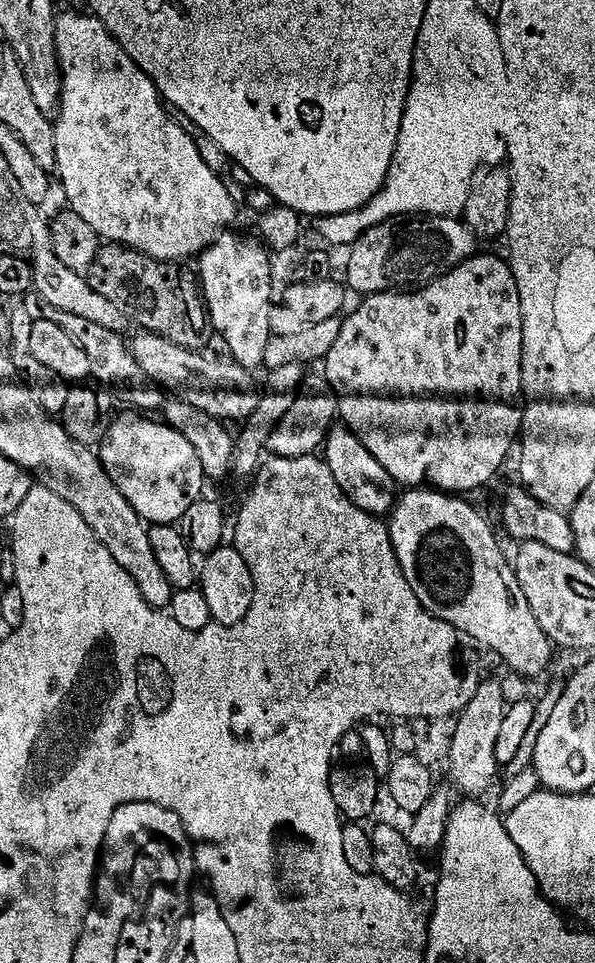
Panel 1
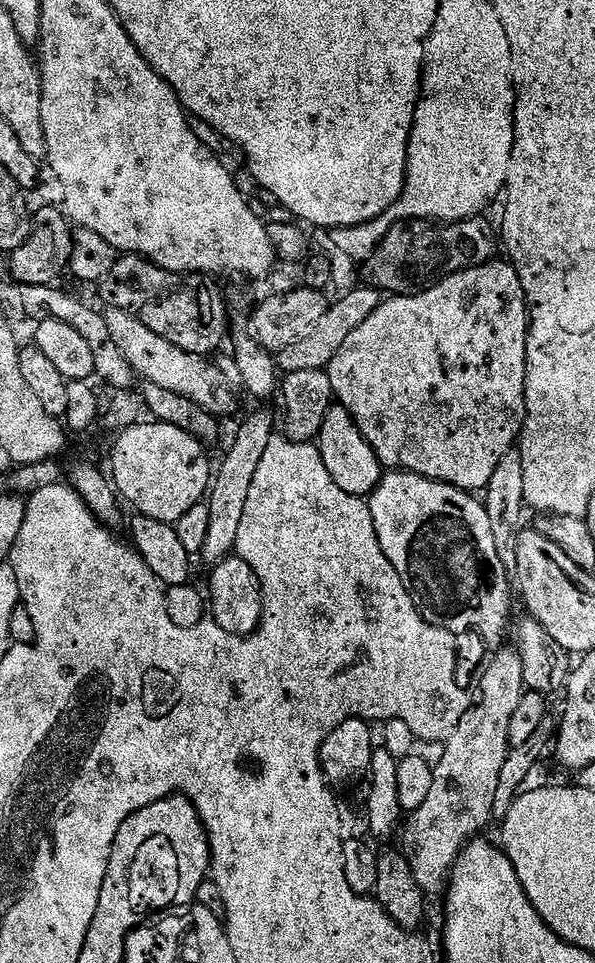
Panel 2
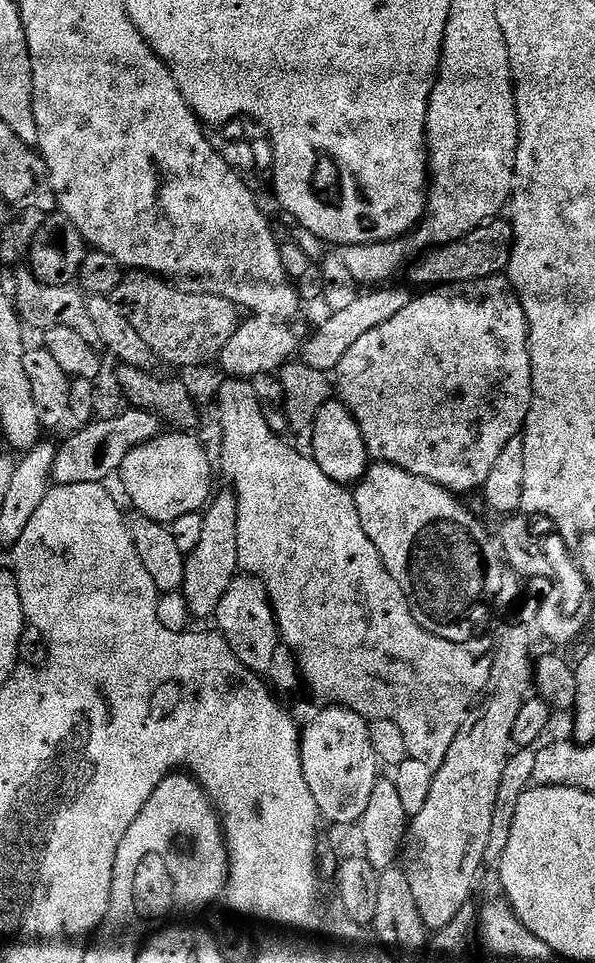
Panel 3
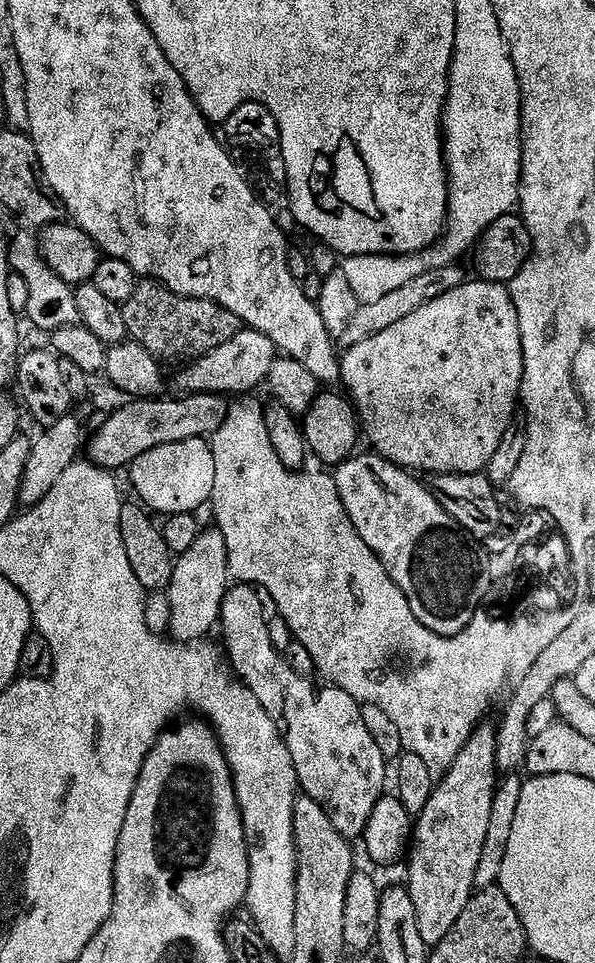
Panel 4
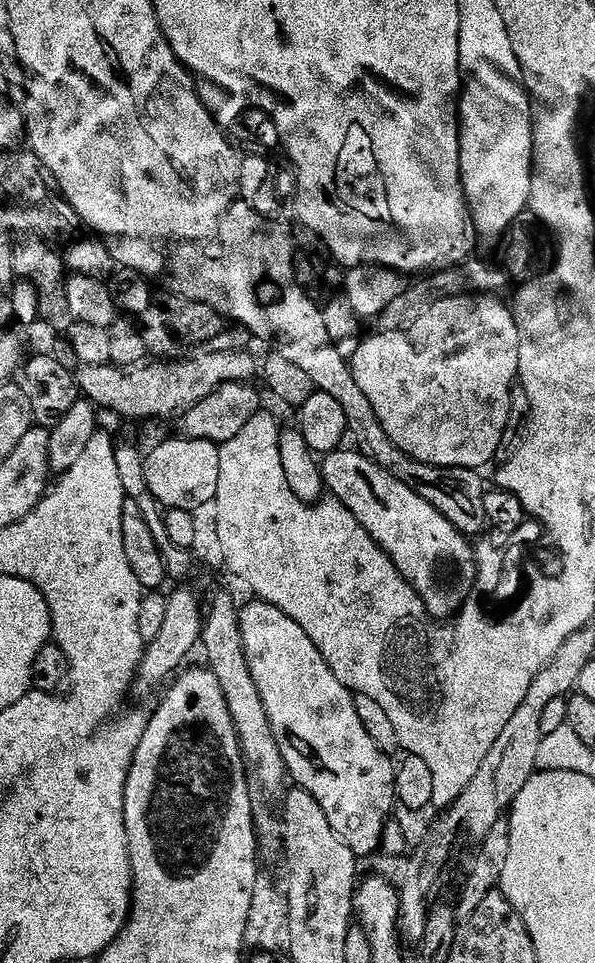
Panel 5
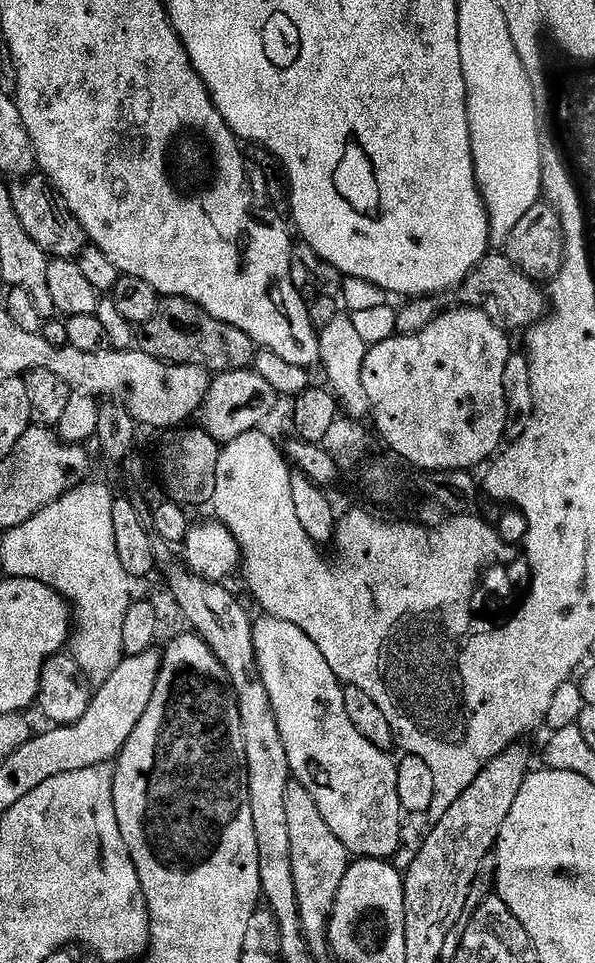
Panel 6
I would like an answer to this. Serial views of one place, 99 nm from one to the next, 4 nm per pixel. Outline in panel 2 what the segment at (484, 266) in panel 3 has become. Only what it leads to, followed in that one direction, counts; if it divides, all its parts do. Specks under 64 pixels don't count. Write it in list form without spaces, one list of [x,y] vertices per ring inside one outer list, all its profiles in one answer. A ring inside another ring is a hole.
[[[483,217],[441,225],[431,221],[411,221],[392,226],[370,259],[360,268],[361,281],[390,296],[413,296],[454,273],[474,265],[487,264],[496,255],[500,240]]]

